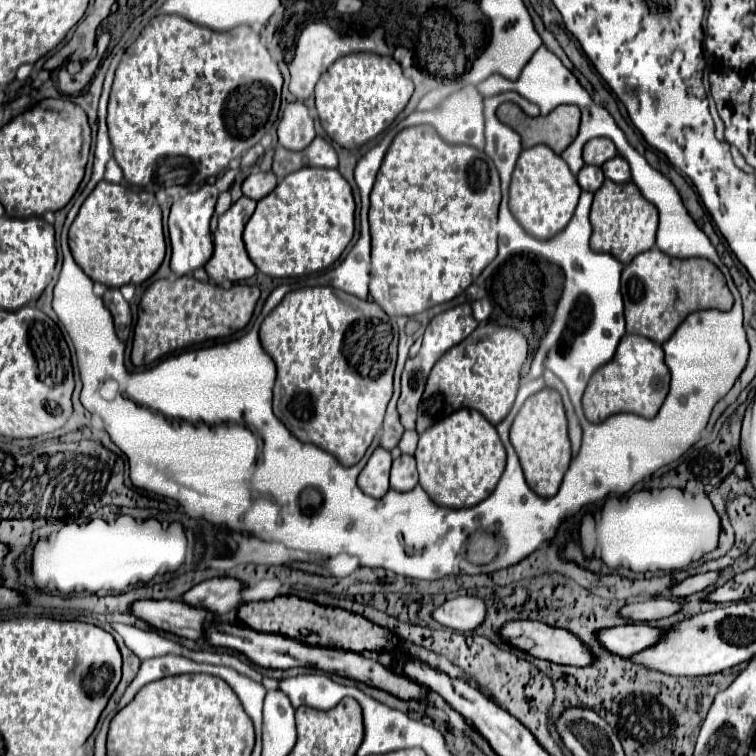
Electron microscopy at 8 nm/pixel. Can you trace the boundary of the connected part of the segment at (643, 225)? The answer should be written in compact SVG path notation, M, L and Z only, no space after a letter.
M605 179L603 187L595 193L591 207L591 249L599 253L609 253L627 265L635 255L651 249L655 245L657 233L657 207L651 205L639 191L635 183L613 183Z

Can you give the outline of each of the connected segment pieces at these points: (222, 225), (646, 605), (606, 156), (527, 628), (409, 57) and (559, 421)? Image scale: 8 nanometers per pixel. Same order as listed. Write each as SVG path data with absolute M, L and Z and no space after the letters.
M241 197L239 201L235 201L231 205L231 209L227 213L223 213L219 217L219 225L217 225L217 231L213 235L213 243L215 243L215 251L213 251L213 257L207 261L205 265L205 271L209 275L209 279L217 285L225 283L225 281L243 281L243 279L249 279L257 273L257 269L253 267L247 251L245 251L245 245L243 245L243 229L245 229L245 223L249 221L249 217L253 215L255 211L255 201L249 199L249 197Z
M647 599L623 607L623 615L631 615L631 621L657 621L681 611L681 603L673 599Z
M591 139L583 149L583 159L587 165L603 165L615 155L617 155L617 149L611 143L611 139Z
M519 621L519 623L507 623L507 627L503 627L501 635L509 645L513 645L533 657L547 659L551 663L573 665L573 667L589 667L593 663L593 655L591 655L589 647L577 635L573 635L569 629L551 627L541 621Z
M397 47L397 49L395 49L395 53L393 53L393 59L395 59L403 69L405 69L414 64L415 53L413 53L413 51L409 51L409 49L405 47Z
M545 387L523 403L511 425L511 443L519 455L527 485L541 497L553 497L559 491L559 485L571 461L565 407L561 403L561 395L555 389Z

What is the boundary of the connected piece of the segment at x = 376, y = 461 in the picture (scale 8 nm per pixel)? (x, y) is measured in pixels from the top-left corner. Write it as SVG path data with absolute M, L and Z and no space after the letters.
M377 447L369 457L365 469L359 475L357 485L363 493L381 499L389 491L389 469L391 469L391 453L383 447Z

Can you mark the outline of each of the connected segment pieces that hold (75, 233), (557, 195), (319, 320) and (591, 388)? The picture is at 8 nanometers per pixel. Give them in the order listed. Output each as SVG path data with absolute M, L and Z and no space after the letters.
M99 183L85 199L69 229L69 247L75 263L95 281L107 287L147 281L165 259L165 235L161 207L153 193L135 193L115 183Z
M547 145L525 149L519 155L509 187L509 209L529 235L537 239L551 239L563 231L575 213L579 195L581 187L577 177L569 171L561 155L553 153Z
M303 287L297 291L291 291L285 295L285 299L265 317L265 321L261 323L261 345L263 349L273 357L275 365L277 365L277 381L275 381L275 397L273 397L273 411L275 415L281 419L281 423L303 443L313 443L319 449L331 453L333 457L339 459L341 465L351 467L355 463L359 463L367 451L367 447L371 445L373 437L377 435L377 431L383 425L383 417L385 417L385 409L387 403L393 395L393 371L395 371L395 363L397 363L397 323L393 317L389 317L377 303L373 301L361 301L357 297L343 297L339 295L339 291L331 289L331 287Z
M625 335L615 357L593 373L583 395L583 411L591 423L601 423L615 413L635 413L651 419L661 409L667 391L669 369L663 359L661 345L641 335Z

